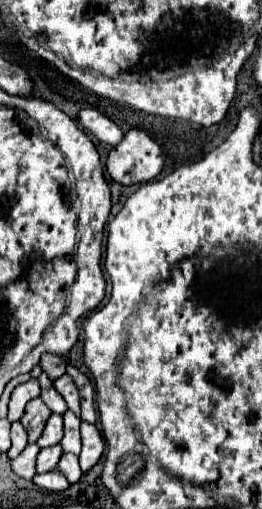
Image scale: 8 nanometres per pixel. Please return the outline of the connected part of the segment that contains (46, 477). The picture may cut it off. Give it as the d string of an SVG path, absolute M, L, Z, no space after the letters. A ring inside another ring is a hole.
M59 469L35 475L33 481L35 481L35 485L39 485L39 487L43 487L47 491L65 491L69 487L67 477L63 477L63 473L59 473Z

